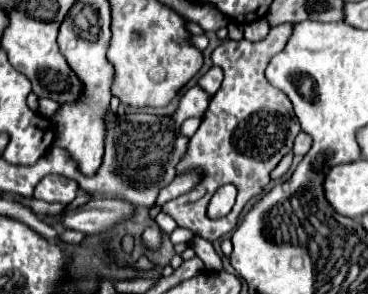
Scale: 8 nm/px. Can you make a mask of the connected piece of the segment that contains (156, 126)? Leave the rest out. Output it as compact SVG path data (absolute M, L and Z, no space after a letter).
M195 85L187 89L181 97L179 109L169 117L149 115L149 113L125 113L123 119L127 121L127 129L123 129L123 119L107 109L107 137L105 137L105 157L101 169L93 177L85 177L85 193L91 197L95 195L109 195L115 199L129 201L133 205L147 205L153 207L159 195L159 189L169 185L177 175L177 163L185 157L185 149L189 137L181 133L181 123L187 117L201 117L209 105L209 95Z

